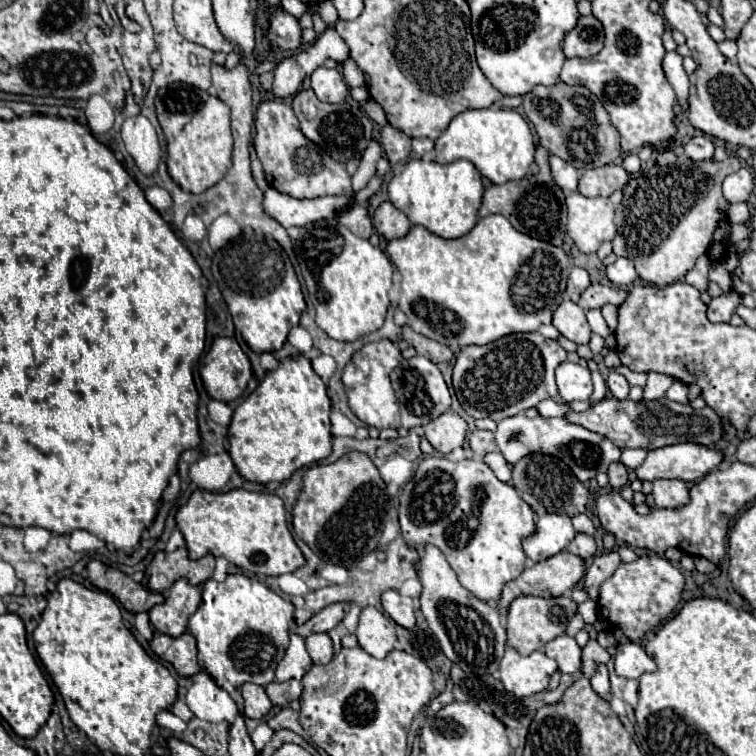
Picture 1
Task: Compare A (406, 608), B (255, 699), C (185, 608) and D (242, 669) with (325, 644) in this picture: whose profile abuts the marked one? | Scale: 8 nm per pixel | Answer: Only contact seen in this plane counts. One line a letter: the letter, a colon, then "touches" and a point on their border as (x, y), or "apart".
A: apart
B: apart
C: apart
D: apart

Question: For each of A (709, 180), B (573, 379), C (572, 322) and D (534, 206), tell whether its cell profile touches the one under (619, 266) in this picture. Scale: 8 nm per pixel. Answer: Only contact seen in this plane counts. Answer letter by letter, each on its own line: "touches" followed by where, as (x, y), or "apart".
A: touches (631, 263)
B: apart
C: apart
D: apart

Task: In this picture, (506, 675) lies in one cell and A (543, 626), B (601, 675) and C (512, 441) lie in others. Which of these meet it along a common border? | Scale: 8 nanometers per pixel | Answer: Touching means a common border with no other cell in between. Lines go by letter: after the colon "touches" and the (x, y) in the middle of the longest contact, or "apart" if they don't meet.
A: touches (520, 652)
B: apart
C: apart

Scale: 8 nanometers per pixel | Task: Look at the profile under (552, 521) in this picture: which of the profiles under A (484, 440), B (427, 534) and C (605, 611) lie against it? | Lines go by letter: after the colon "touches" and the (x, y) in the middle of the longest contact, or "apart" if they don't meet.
A: apart
B: touches (526, 537)
C: apart

